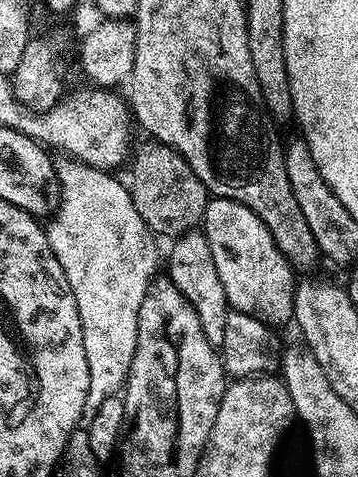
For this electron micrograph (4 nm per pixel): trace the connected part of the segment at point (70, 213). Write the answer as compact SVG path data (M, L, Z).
M70 158L60 159L55 164L55 177L59 180L57 203L59 209L46 225L47 241L65 270L69 290L77 298L77 314L81 318L81 330L85 338L85 358L89 363L89 394L87 407L94 410L105 399L118 395L126 385L132 358L137 350L138 315L141 304L152 281L159 271L159 252L155 249L153 233L147 228L133 204L126 183L114 180L108 171L91 168Z

